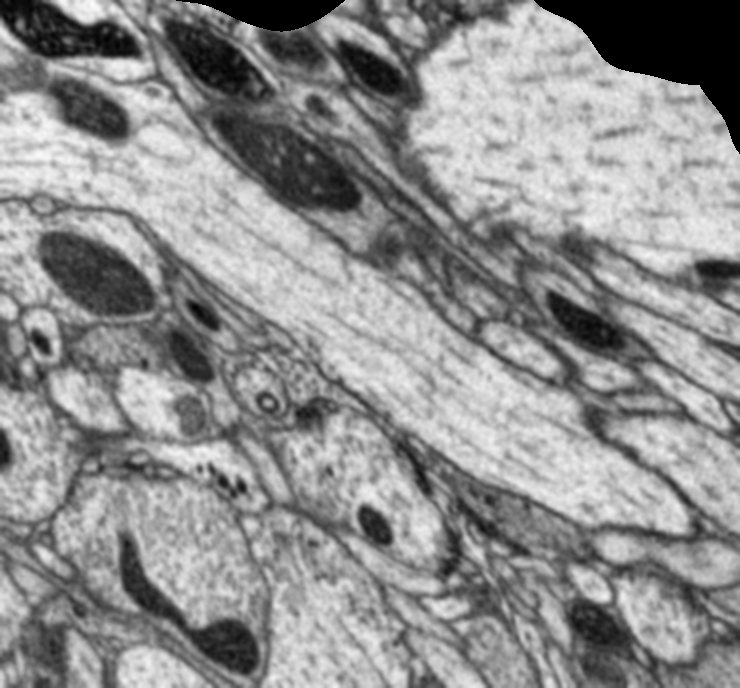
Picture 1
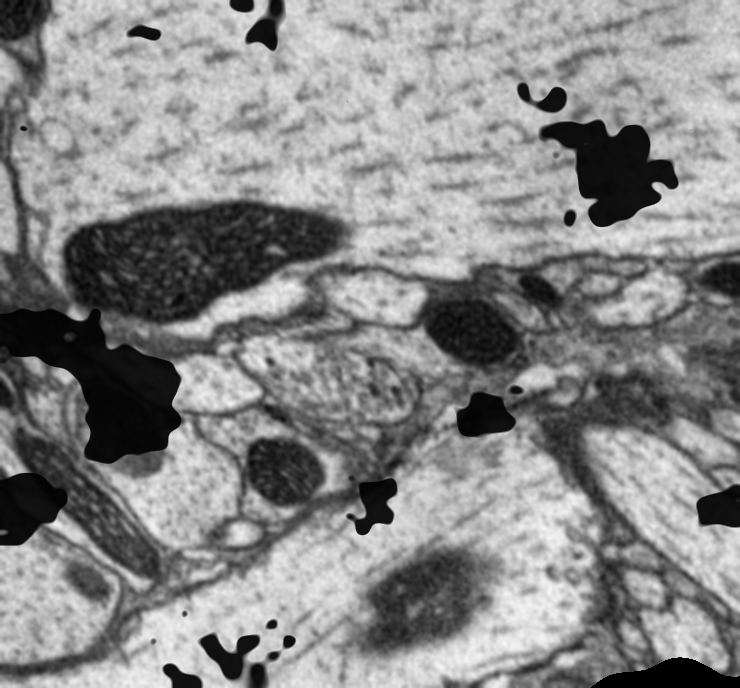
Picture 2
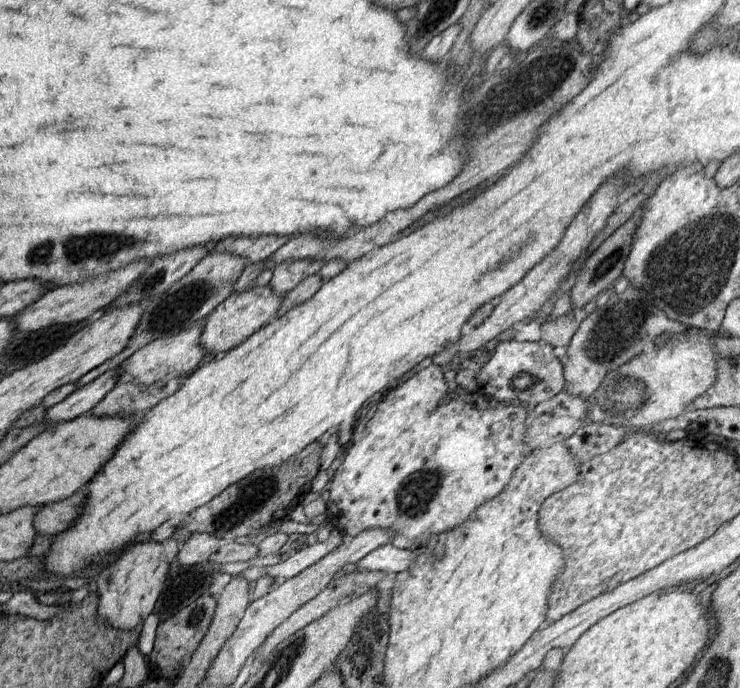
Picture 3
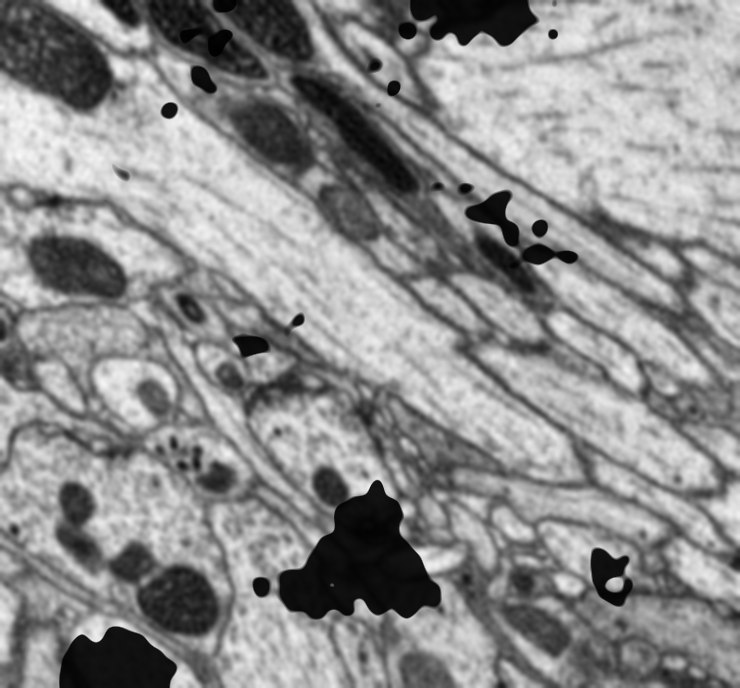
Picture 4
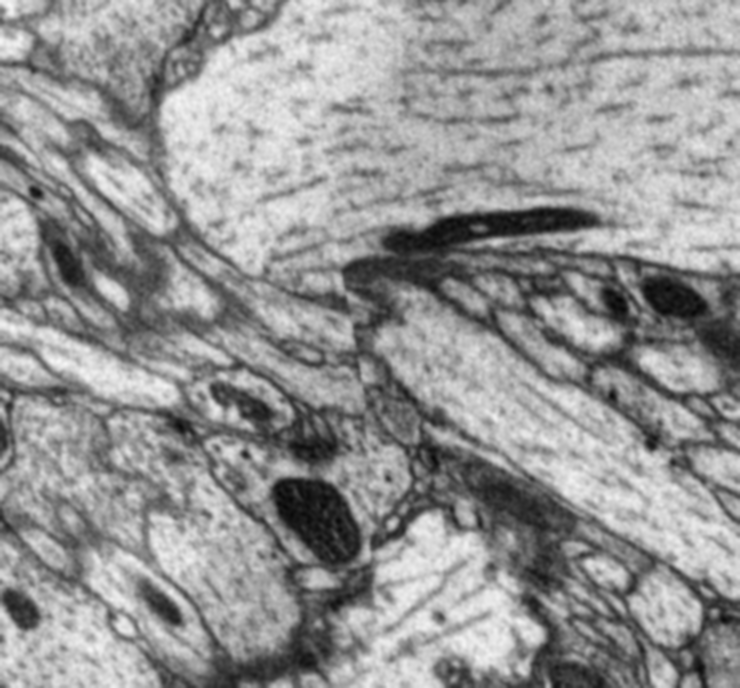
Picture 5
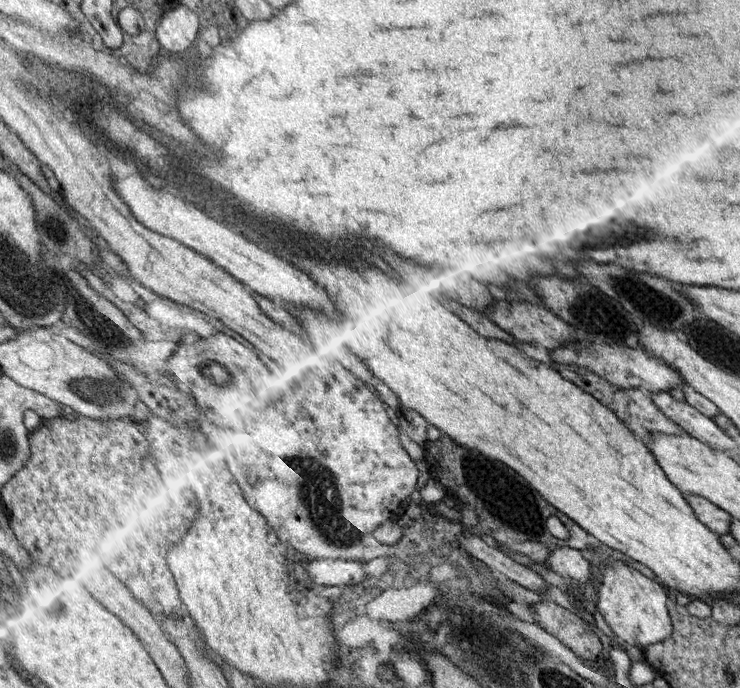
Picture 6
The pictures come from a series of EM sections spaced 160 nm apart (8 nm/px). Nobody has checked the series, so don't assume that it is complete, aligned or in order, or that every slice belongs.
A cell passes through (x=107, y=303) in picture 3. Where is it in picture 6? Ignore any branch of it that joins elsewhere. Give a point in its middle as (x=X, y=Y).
(x=738, y=312)

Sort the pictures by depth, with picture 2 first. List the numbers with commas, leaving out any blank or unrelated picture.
2, 5, 6, 3, 1, 4

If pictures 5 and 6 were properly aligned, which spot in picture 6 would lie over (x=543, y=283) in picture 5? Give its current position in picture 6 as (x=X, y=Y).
(x=536, y=308)

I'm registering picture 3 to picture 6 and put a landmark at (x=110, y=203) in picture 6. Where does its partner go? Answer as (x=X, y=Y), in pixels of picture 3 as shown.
(x=603, y=201)

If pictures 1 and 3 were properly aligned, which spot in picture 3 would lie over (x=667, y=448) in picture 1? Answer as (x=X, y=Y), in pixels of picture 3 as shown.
(x=144, y=419)

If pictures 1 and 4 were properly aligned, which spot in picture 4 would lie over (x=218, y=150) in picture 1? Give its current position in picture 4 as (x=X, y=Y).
(x=187, y=108)

